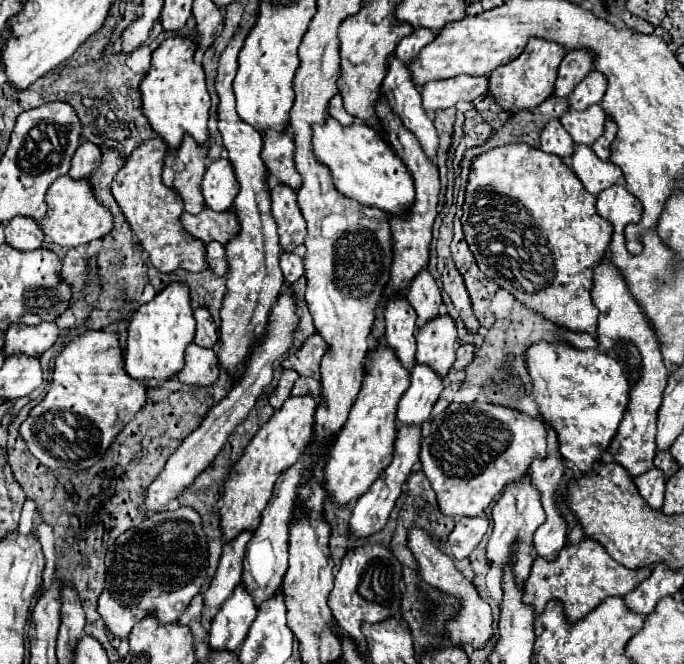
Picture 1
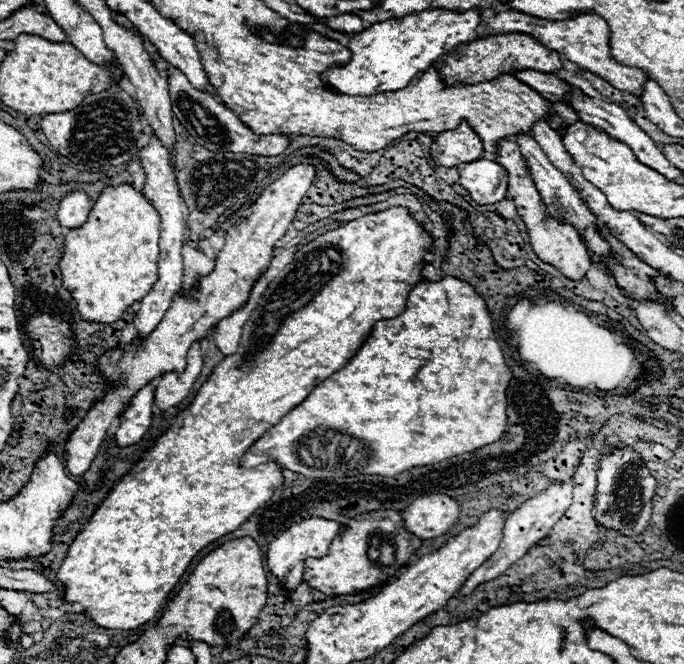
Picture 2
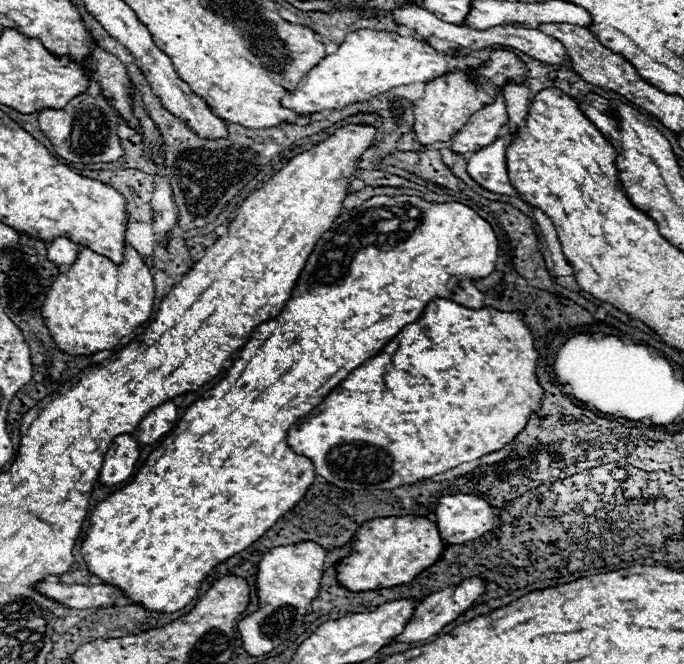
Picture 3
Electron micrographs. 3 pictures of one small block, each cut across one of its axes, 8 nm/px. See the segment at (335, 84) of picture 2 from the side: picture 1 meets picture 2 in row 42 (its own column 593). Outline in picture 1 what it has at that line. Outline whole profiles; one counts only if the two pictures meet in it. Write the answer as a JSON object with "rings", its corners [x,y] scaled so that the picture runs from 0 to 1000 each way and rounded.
{"rings":[[[792,512],[792,515],[781,515],[769,527],[769,563],[775,575],[775,593],[781,596],[789,633],[795,639],[804,639],[807,648],[816,654],[822,690],[842,699],[851,711],[863,711],[865,699],[883,684],[883,678],[895,666],[918,611],[921,575],[912,551],[904,545],[904,539],[871,530],[871,524],[848,527],[827,515]]]}

